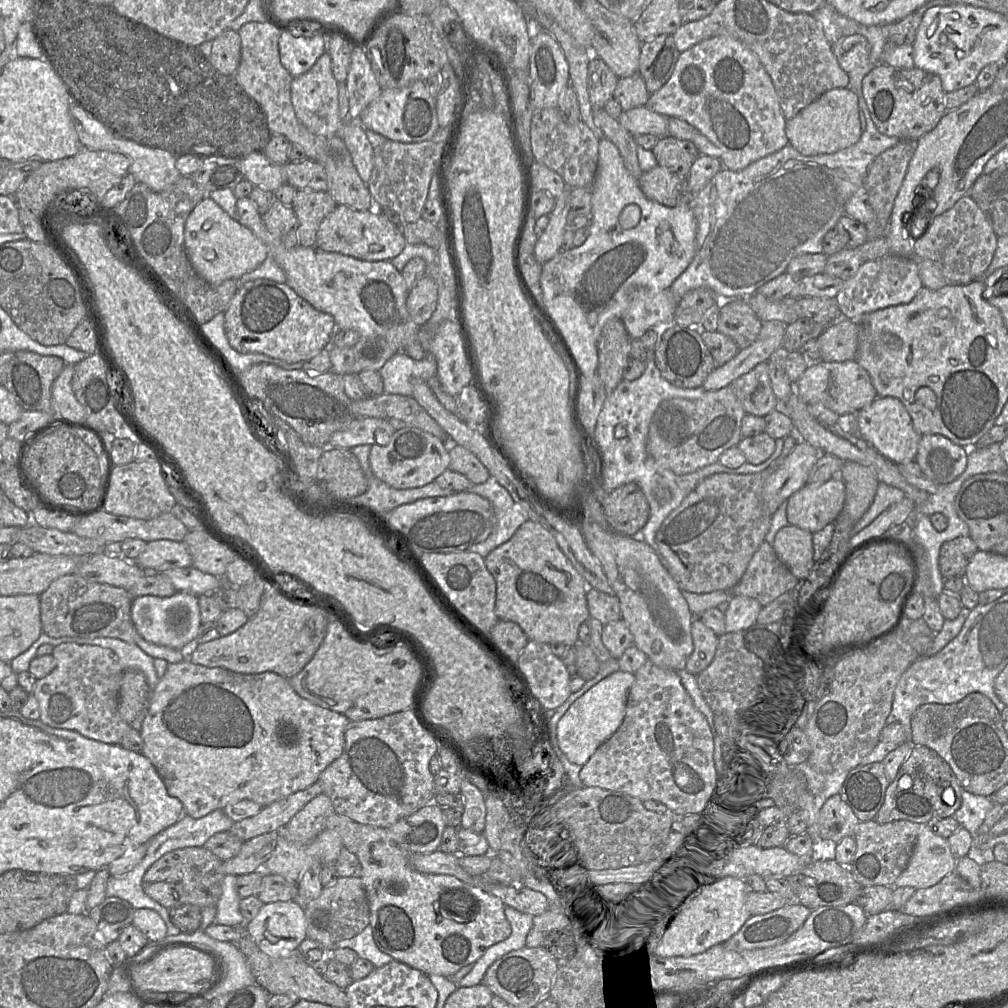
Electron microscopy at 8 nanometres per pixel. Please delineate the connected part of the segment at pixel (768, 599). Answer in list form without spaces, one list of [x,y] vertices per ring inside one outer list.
[[[764,540],[761,545],[759,546],[759,548],[757,549],[757,551],[754,553],[753,557],[751,558],[744,574],[742,575],[741,579],[738,581],[737,584],[735,584],[730,590],[723,590],[723,591],[729,591],[732,596],[747,596],[753,599],[756,599],[762,606],[765,606],[769,603],[771,603],[773,600],[775,600],[777,597],[779,597],[780,595],[782,595],[783,593],[796,588],[800,585],[800,581],[790,572],[790,570],[779,560],[779,558],[777,557],[776,553],[774,552],[774,549],[772,548],[771,545],[769,545],[769,543]]]

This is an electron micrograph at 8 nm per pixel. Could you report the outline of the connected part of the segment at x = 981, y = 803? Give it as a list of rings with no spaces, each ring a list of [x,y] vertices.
[[[963,790],[962,803],[954,813],[954,817],[960,827],[967,829],[973,836],[976,836],[993,805],[994,803],[990,797],[975,795]]]

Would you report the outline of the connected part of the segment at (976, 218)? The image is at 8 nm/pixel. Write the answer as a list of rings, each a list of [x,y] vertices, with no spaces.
[[[965,195],[951,209],[935,216],[923,234],[914,239],[914,258],[932,261],[948,285],[965,285],[984,275],[993,260],[997,242],[998,236],[982,208],[970,195]]]

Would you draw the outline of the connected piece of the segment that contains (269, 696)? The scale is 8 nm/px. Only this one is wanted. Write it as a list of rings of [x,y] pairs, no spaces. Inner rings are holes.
[[[185,658],[179,663],[169,664],[163,676],[159,678],[140,730],[143,739],[140,753],[155,767],[164,782],[167,793],[182,802],[184,814],[197,819],[244,799],[266,807],[275,801],[308,788],[317,782],[322,772],[342,755],[345,731],[349,723],[350,720],[344,715],[317,706],[300,697],[291,687],[288,679],[276,673],[241,674],[224,668],[208,668],[194,664],[189,658]]]

